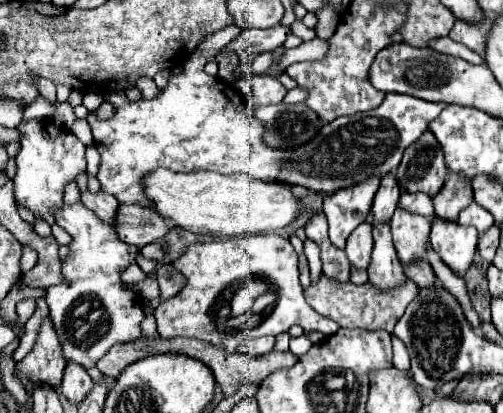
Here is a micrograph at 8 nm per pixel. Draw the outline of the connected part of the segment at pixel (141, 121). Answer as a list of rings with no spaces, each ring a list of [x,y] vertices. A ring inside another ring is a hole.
[[[231,24],[207,34],[183,64],[183,74],[171,76],[167,88],[159,92],[157,98],[129,102],[123,92],[117,92],[105,96],[117,110],[111,120],[99,120],[93,112],[89,114],[87,122],[93,128],[95,148],[101,154],[97,180],[105,194],[115,196],[119,204],[153,204],[145,194],[143,180],[155,172],[155,168],[173,172],[243,172],[265,182],[287,182],[291,186],[331,194],[365,182],[371,176],[383,178],[393,172],[401,162],[405,148],[411,146],[421,132],[427,130],[427,124],[447,106],[445,102],[387,94],[383,104],[375,110],[333,120],[303,146],[289,150],[271,148],[263,140],[263,122],[251,114],[245,98],[241,98],[241,94],[225,80],[203,72],[203,66],[239,32],[241,30]]]

